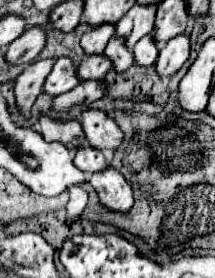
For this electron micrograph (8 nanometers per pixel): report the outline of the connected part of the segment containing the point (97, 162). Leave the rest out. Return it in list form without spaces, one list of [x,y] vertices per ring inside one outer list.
[[[82,147],[82,149],[76,149],[76,155],[74,155],[74,165],[78,169],[82,169],[84,173],[98,173],[102,169],[106,169],[106,159],[102,155],[102,151],[94,149],[94,147]]]

